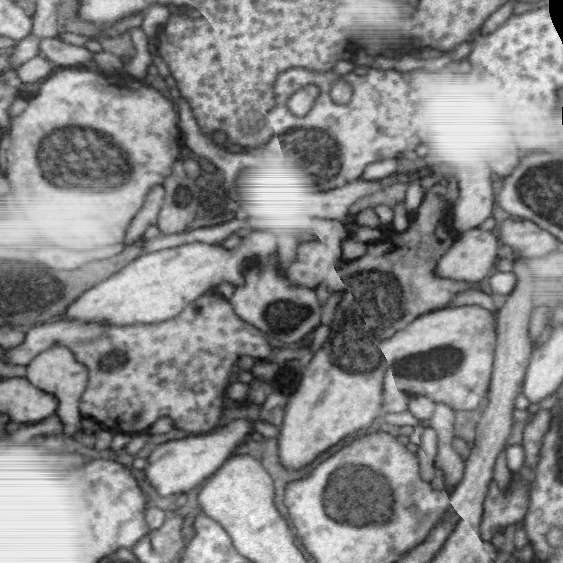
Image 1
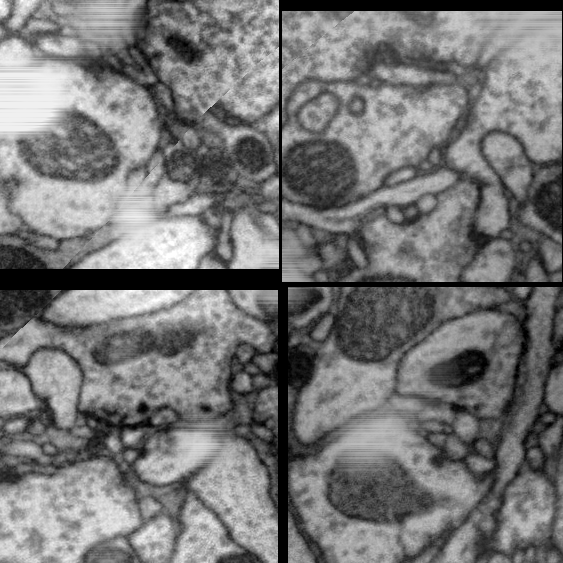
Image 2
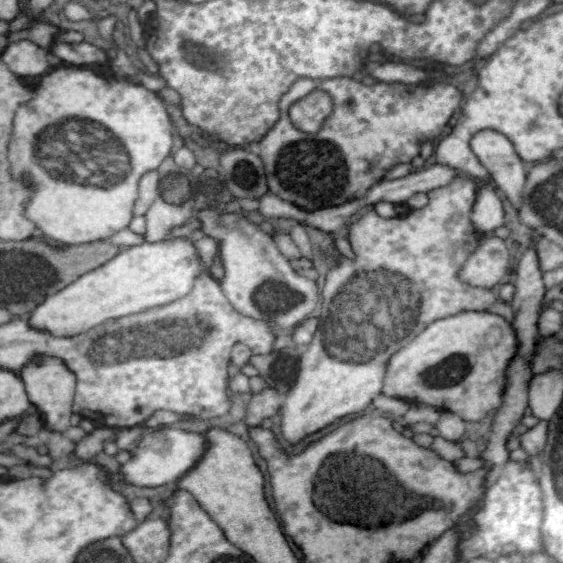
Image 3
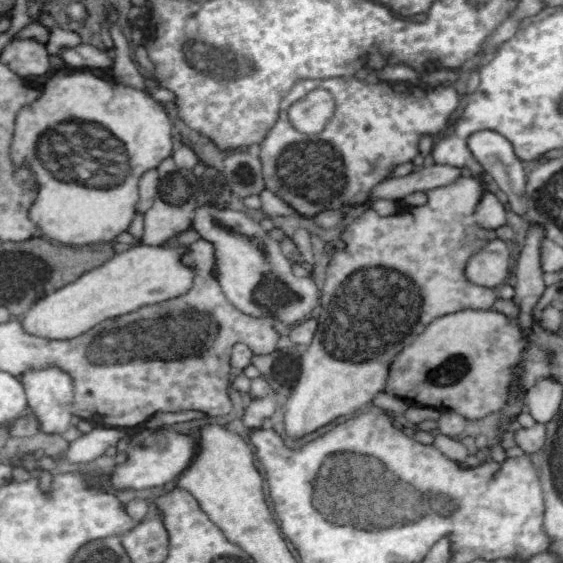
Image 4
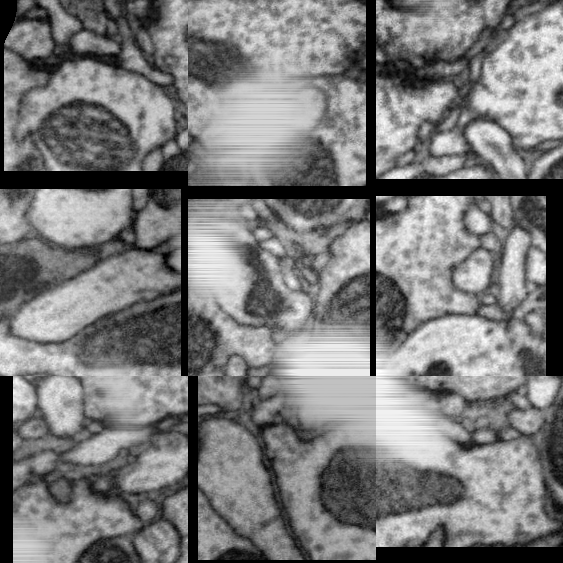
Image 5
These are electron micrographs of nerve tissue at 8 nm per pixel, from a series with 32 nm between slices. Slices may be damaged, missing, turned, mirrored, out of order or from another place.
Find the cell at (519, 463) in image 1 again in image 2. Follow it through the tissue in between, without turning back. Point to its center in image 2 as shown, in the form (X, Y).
(536, 459)

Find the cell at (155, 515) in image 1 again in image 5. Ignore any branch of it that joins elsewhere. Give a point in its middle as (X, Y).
(148, 510)

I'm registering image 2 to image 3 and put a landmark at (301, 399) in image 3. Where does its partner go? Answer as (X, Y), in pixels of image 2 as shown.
(316, 396)

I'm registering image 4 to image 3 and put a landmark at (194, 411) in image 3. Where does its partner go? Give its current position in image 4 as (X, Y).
(194, 411)

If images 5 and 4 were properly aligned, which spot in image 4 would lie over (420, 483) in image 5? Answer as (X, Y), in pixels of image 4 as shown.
(420, 500)

